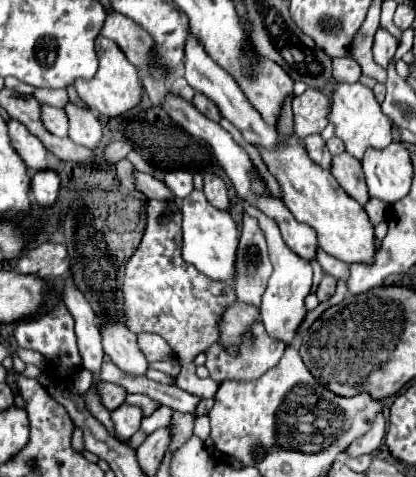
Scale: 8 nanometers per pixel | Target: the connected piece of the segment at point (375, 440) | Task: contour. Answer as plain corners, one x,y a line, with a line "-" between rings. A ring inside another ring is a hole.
380,414
376,418
376,422
372,424
372,428
362,438
358,438
356,442
352,442
348,446
348,450
346,450
348,456
356,458
356,456
362,456
362,454
372,454
376,448
380,448
384,432
386,432
386,424
384,424
384,416

